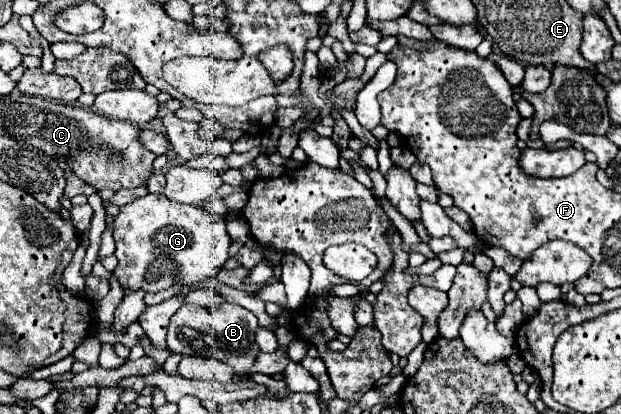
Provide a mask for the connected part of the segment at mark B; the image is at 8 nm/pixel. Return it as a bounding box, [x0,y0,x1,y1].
[167,303,259,379]

